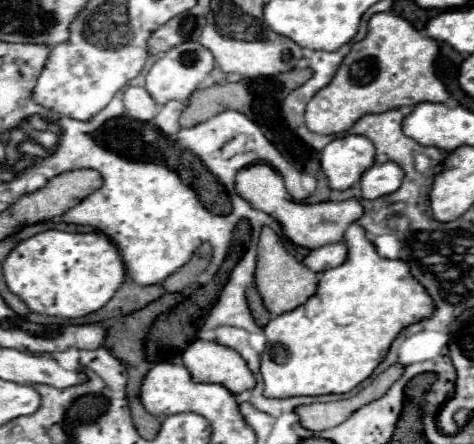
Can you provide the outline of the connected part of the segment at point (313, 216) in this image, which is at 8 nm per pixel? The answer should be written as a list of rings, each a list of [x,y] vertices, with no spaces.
[[[254,164],[250,168],[244,168],[236,176],[236,190],[242,198],[250,200],[250,204],[256,210],[262,210],[270,216],[278,216],[278,222],[284,228],[284,234],[298,246],[304,248],[320,248],[326,244],[342,242],[344,232],[352,222],[358,222],[364,214],[364,206],[360,200],[352,198],[346,202],[320,202],[320,204],[298,204],[292,202],[290,196],[284,190],[283,179],[276,174],[274,168],[266,164]]]

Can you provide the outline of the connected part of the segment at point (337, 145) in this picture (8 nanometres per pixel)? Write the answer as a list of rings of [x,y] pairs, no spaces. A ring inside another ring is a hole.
[[[354,134],[338,136],[322,150],[320,164],[332,190],[348,190],[362,178],[362,172],[366,172],[366,168],[374,166],[374,144],[370,144],[366,136],[354,136]]]

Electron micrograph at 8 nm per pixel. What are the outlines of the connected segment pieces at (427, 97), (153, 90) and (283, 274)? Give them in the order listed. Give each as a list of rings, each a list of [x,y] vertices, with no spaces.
[[[380,12],[374,14],[368,22],[368,34],[362,42],[356,42],[350,50],[350,54],[342,60],[338,72],[334,74],[332,82],[318,90],[314,98],[306,106],[306,126],[310,132],[336,136],[352,128],[362,116],[366,114],[382,114],[388,110],[396,110],[400,106],[416,106],[420,102],[448,102],[450,94],[446,86],[440,82],[440,78],[434,72],[434,60],[438,56],[438,44],[422,36],[408,20],[404,20],[398,14],[392,12]]]
[[[186,40],[168,52],[160,54],[156,64],[150,68],[146,76],[146,90],[156,100],[156,104],[166,104],[170,100],[186,102],[188,96],[198,88],[198,84],[214,70],[214,56],[208,48],[202,48],[198,40]]]
[[[264,226],[262,234],[260,234],[260,242],[258,242],[256,286],[258,286],[258,292],[260,292],[266,308],[270,310],[270,314],[280,316],[284,312],[290,312],[290,310],[302,306],[310,296],[314,296],[314,292],[318,288],[318,274],[312,272],[310,268],[306,268],[302,262],[298,262],[292,254],[288,254],[284,244],[280,242],[280,236],[272,228]]]

